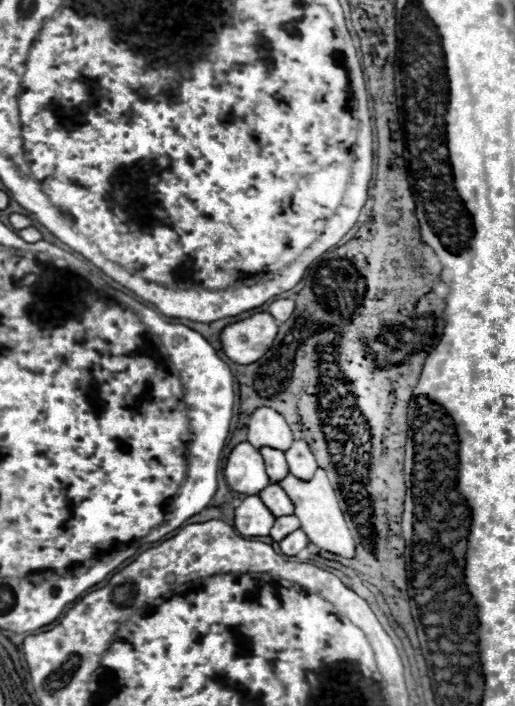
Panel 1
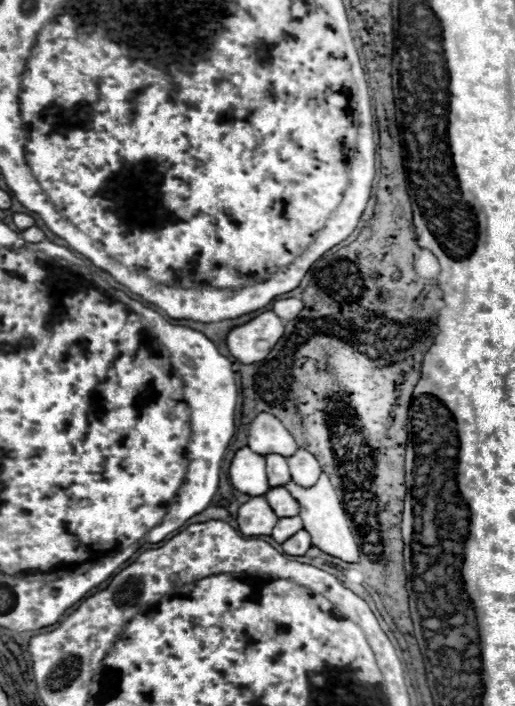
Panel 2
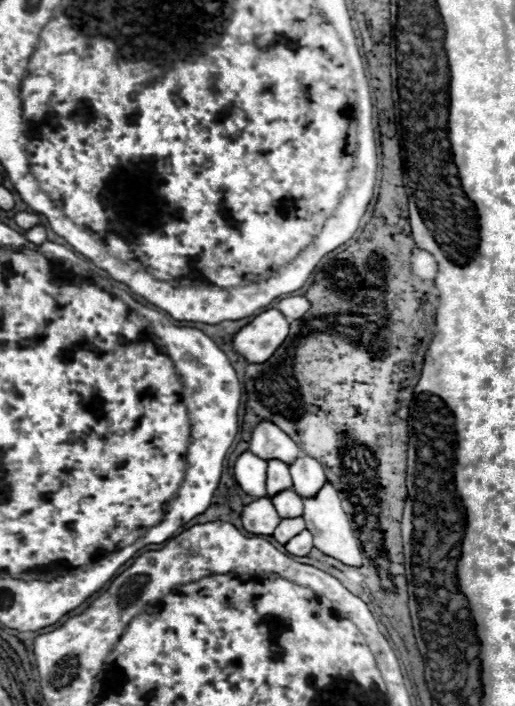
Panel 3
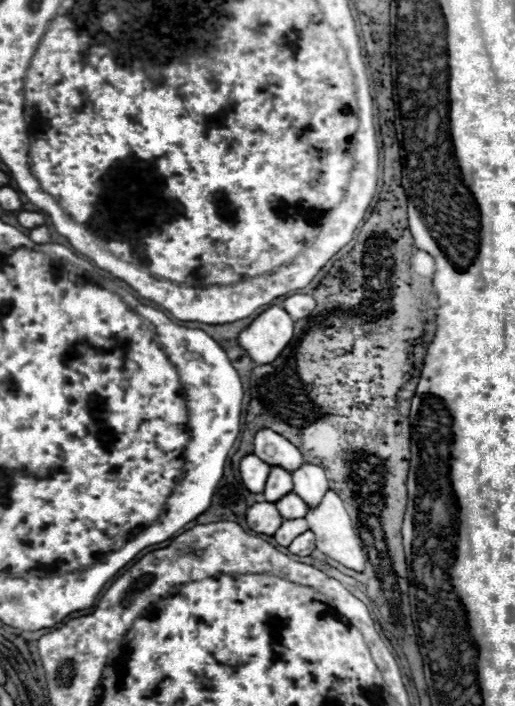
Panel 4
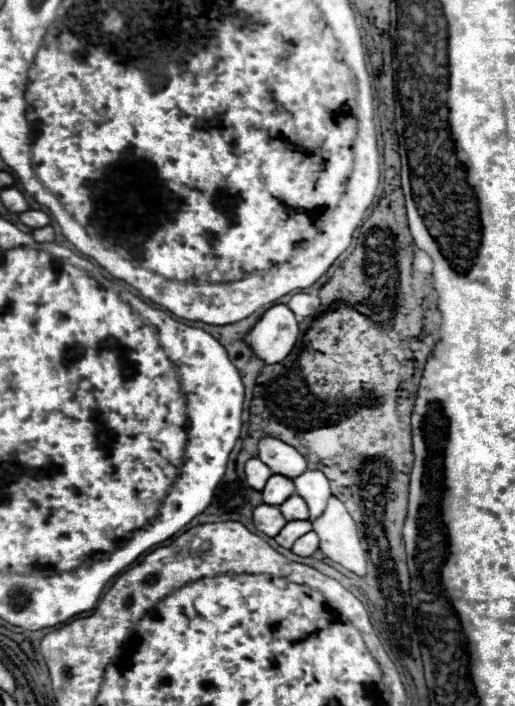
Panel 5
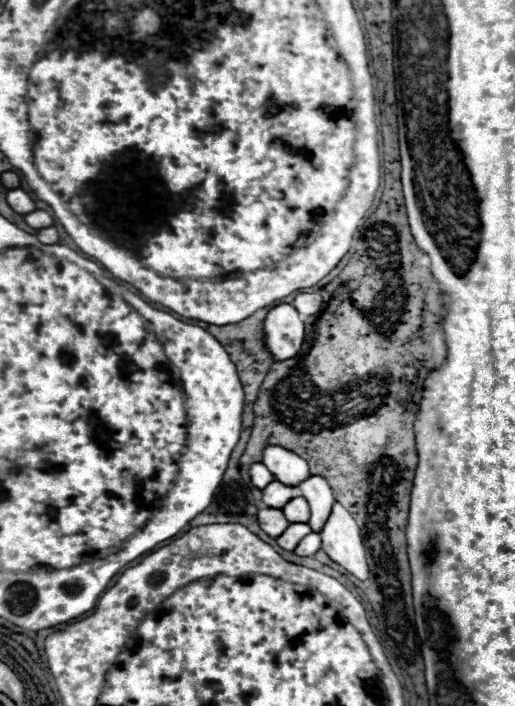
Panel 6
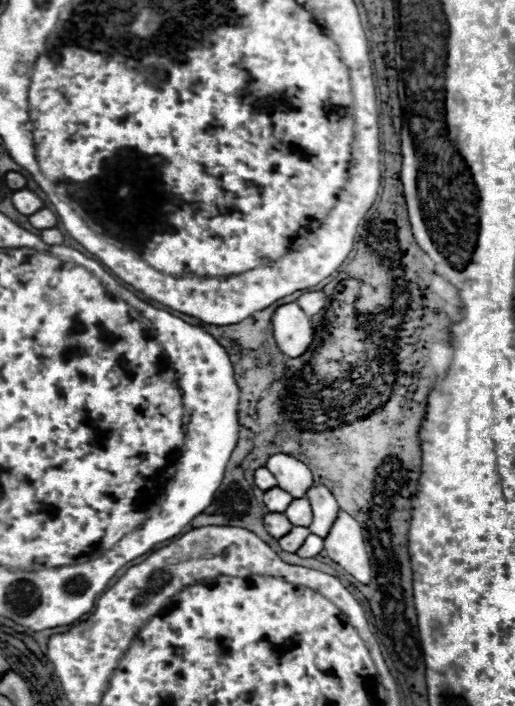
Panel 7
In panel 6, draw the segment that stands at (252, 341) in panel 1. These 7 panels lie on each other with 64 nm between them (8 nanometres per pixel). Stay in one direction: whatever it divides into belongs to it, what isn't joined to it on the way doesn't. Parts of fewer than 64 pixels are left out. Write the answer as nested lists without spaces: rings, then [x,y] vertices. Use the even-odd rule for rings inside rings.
[[[292,304],[274,306],[262,324],[264,344],[276,362],[294,358],[304,342],[304,322]]]

